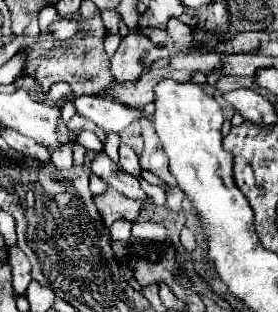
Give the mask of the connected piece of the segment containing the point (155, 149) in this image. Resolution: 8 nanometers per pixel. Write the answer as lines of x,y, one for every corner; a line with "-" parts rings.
143,117
139,123
141,123
141,129
143,129
141,133
143,133
143,137
145,137
145,149
143,149
141,157
139,157
141,167
147,169
147,171
151,171
151,173
155,173
155,175
157,175
161,181
165,181
167,185
177,187
177,181
175,181
175,177
171,175
171,171
169,171
167,155
165,155
161,143
159,143
159,138
154,126
151,125
145,117

